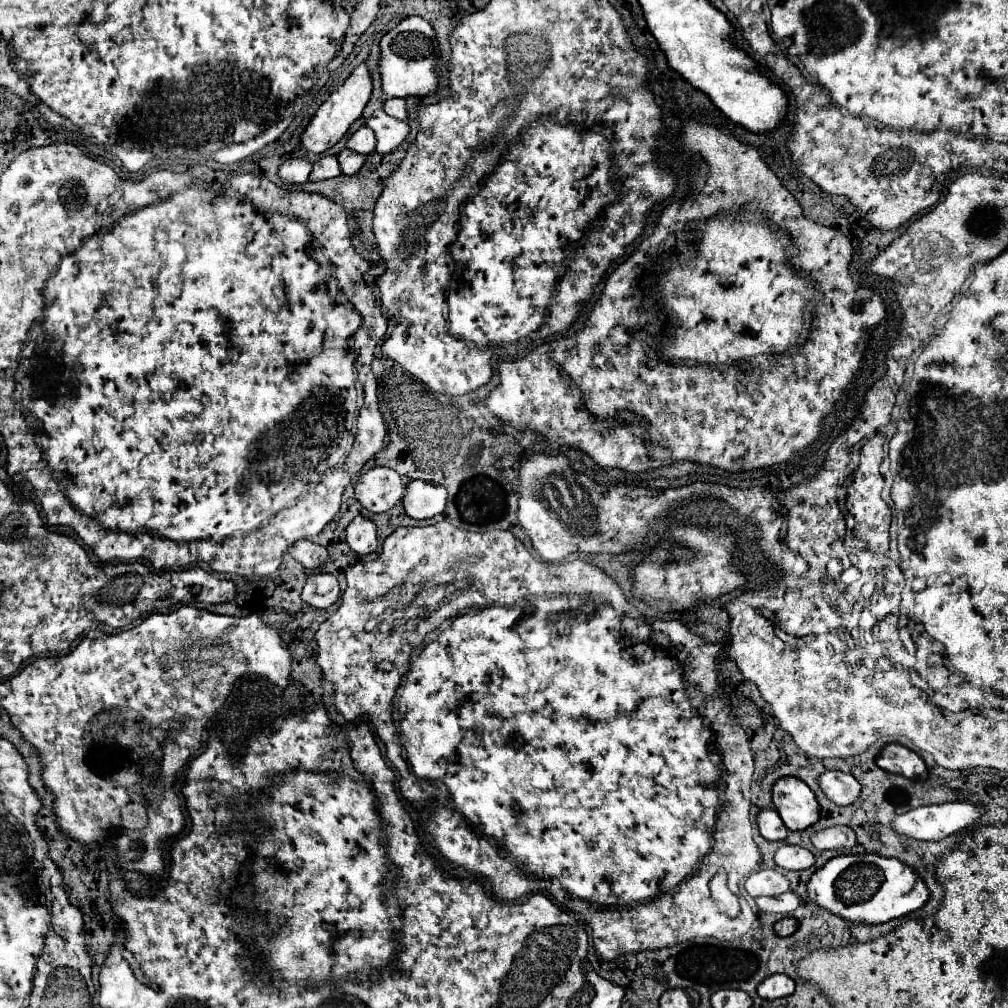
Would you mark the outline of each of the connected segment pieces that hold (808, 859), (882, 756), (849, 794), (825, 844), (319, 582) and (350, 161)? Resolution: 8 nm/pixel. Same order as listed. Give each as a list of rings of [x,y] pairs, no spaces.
[[[783,845],[775,853],[775,863],[787,871],[801,871],[801,869],[809,869],[815,863],[815,857],[805,847]]]
[[[899,743],[885,745],[883,751],[877,755],[875,763],[881,769],[903,775],[907,779],[925,779],[927,777],[925,761],[915,751],[899,745]]]
[[[827,771],[817,779],[821,791],[827,795],[829,801],[835,805],[851,805],[857,801],[861,793],[861,785],[851,773],[843,771]]]
[[[835,825],[811,835],[815,849],[847,849],[855,845],[855,833],[849,825]]]
[[[317,571],[307,579],[307,585],[303,589],[303,601],[317,609],[331,607],[339,597],[339,583],[337,577],[331,573]]]
[[[343,149],[341,153],[337,153],[337,161],[339,161],[339,167],[341,167],[341,173],[343,175],[353,175],[361,169],[363,161],[367,157],[365,155],[359,155],[359,153],[353,153],[351,149]]]

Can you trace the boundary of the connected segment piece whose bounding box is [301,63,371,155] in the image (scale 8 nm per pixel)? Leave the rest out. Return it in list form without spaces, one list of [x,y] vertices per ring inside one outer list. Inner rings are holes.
[[[361,63],[361,65],[347,77],[347,81],[345,81],[341,87],[337,87],[337,89],[329,95],[329,99],[317,109],[317,113],[311,117],[309,125],[307,125],[305,131],[301,133],[301,147],[303,147],[303,151],[319,155],[319,153],[331,149],[331,147],[345,135],[345,131],[349,129],[349,125],[361,117],[361,113],[363,113],[363,109],[365,109],[365,105],[367,105],[367,101],[369,101],[369,95],[371,95],[371,77],[369,77],[367,65]]]

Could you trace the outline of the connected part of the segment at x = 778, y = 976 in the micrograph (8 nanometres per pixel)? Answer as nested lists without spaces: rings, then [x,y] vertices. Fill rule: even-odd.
[[[775,973],[765,977],[765,981],[757,987],[759,997],[763,999],[779,999],[779,997],[787,997],[795,991],[795,981],[783,973]]]

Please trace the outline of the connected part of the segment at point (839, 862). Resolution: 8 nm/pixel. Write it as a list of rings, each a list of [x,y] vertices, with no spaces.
[[[853,853],[829,859],[813,873],[807,893],[813,903],[853,923],[887,923],[917,911],[929,899],[927,885],[911,865],[877,853]]]

